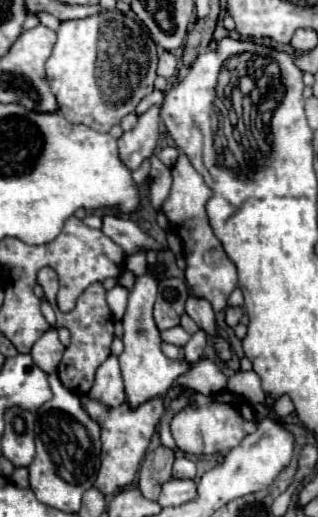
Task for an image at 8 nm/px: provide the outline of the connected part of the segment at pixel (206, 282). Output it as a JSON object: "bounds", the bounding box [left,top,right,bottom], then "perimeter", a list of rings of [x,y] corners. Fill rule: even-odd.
{"bounds":[163,151,237,311],"perimeter":[[[179,151],[177,163],[171,167],[171,173],[173,173],[173,187],[169,199],[163,203],[163,213],[167,215],[177,235],[183,239],[183,255],[187,259],[185,269],[187,285],[193,295],[207,299],[215,311],[221,311],[227,307],[227,299],[231,291],[237,287],[237,267],[223,251],[223,245],[215,237],[205,213],[205,205],[211,199],[213,191],[205,185],[201,173],[195,171],[195,167],[189,163],[183,151]]]}

